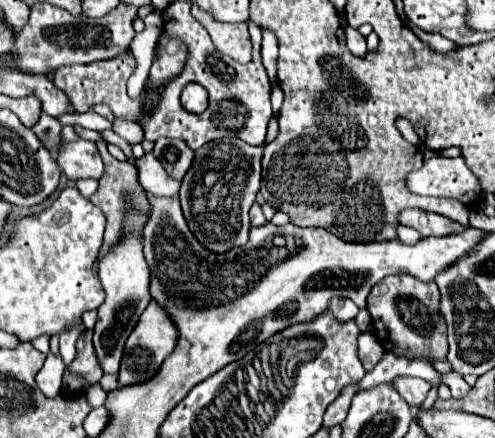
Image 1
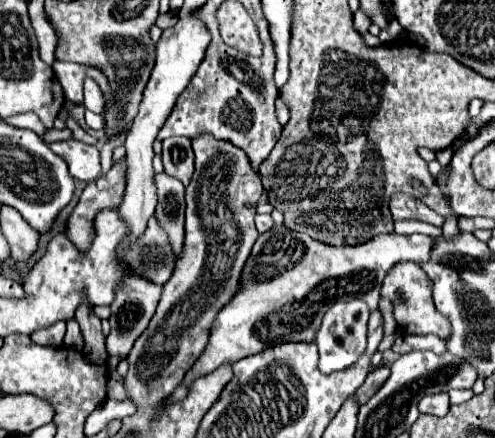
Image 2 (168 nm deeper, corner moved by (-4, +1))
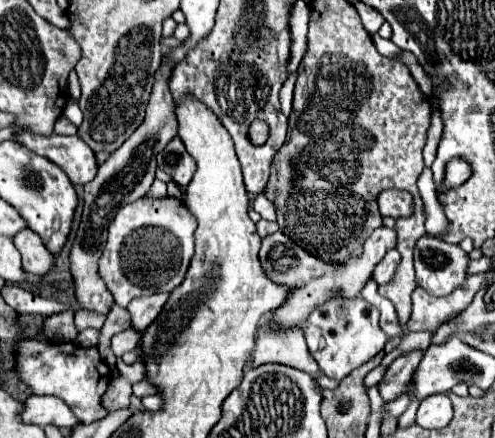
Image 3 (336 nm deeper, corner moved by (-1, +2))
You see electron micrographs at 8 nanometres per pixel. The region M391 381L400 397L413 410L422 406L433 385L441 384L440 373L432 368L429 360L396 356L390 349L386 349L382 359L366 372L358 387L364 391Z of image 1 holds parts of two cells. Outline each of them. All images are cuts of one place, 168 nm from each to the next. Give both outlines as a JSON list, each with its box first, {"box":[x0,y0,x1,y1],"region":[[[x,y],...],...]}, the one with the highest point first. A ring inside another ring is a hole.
[{"box":[358,349,440,391],"region":[[[386,349],[382,359],[367,371],[358,383],[361,391],[373,388],[378,384],[394,381],[396,377],[415,377],[427,380],[432,385],[440,385],[440,373],[432,368],[429,360],[409,359],[407,356],[396,356],[390,349]]]},{"box":[393,377,432,410],"region":[[[396,377],[393,387],[396,388],[400,397],[415,410],[422,406],[428,392],[432,388],[432,383],[415,377]]]}]

